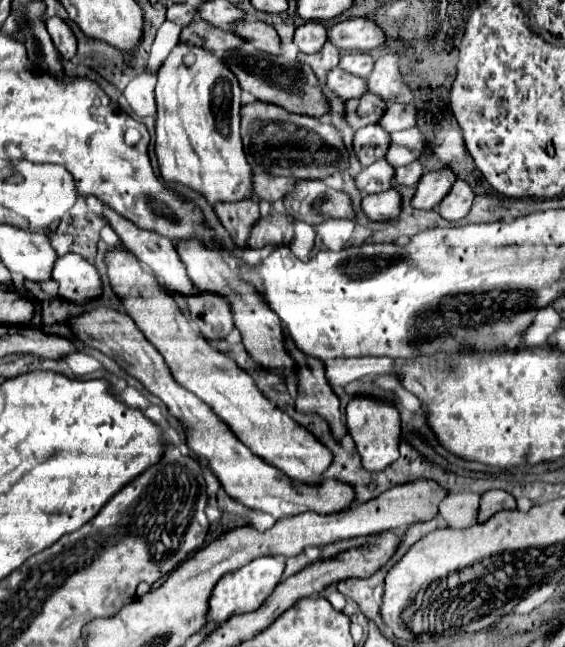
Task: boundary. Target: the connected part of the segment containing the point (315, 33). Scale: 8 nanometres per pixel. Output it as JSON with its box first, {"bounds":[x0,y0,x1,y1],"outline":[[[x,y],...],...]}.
{"bounds":[294,22,328,54],"outline":[[[306,22],[306,24],[296,28],[294,42],[300,48],[300,52],[304,52],[304,54],[316,54],[328,42],[326,32],[328,30],[322,24],[318,24],[318,22]]]}

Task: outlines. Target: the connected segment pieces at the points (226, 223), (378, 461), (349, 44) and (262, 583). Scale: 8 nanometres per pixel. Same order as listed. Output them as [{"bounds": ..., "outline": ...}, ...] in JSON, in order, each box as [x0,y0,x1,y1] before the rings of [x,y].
[{"bounds":[216,200,260,248],"outline":[[[240,200],[234,204],[218,204],[216,214],[222,226],[230,232],[234,244],[238,248],[246,248],[248,234],[260,218],[258,200]]]},{"bounds":[346,394,402,472],"outline":[[[364,394],[352,396],[350,404],[346,406],[346,426],[356,442],[356,448],[362,456],[362,464],[366,470],[370,472],[384,470],[388,464],[392,464],[398,458],[398,444],[402,430],[400,430],[400,414],[392,402]]]},{"bounds":[328,18,386,52],"outline":[[[352,18],[346,22],[338,22],[328,32],[330,42],[334,42],[340,50],[354,52],[370,52],[386,42],[386,34],[374,20],[368,18]]]},{"bounds":[208,556,286,622],"outline":[[[260,556],[258,560],[252,560],[250,564],[222,576],[222,580],[218,580],[218,584],[212,590],[208,618],[216,620],[216,622],[224,622],[234,614],[246,614],[246,612],[258,610],[262,606],[262,602],[270,596],[270,592],[274,592],[274,588],[282,580],[284,568],[286,568],[286,562],[282,558],[278,558],[278,556]]]}]

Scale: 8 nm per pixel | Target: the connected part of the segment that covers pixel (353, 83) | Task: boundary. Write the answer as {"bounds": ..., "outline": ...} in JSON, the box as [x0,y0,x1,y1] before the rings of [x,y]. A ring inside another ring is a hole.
{"bounds":[328,68,366,100],"outline":[[[334,68],[328,74],[328,86],[342,98],[350,100],[356,96],[366,94],[366,78],[350,76],[348,72],[342,72],[342,68]]]}

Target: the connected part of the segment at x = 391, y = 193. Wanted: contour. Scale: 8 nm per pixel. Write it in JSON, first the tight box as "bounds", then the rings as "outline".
{"bounds":[362,188,402,222],"outline":[[[394,188],[386,190],[386,192],[364,196],[364,200],[362,200],[364,214],[374,222],[394,220],[396,216],[400,216],[400,206],[402,206],[402,194]]]}

